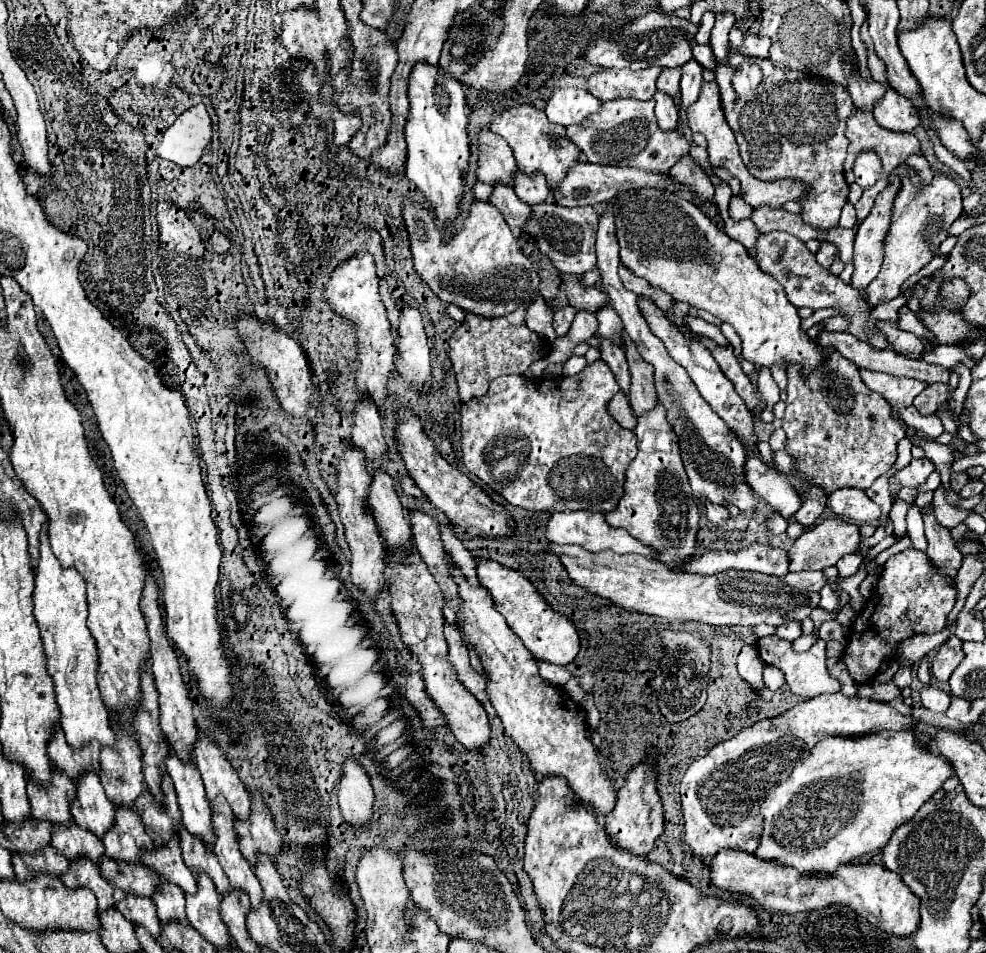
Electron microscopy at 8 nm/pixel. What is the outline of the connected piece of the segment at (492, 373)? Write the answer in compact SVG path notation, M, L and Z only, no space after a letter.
M525 308L499 318L465 314L465 320L449 338L449 360L453 364L461 402L483 396L491 380L501 374L523 374L533 362L541 360L545 352L551 352L551 344L525 326Z

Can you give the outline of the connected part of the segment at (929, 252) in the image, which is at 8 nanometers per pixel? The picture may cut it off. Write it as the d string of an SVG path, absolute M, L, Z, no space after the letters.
M935 174L933 180L927 184L923 182L917 188L911 178L903 178L903 186L893 204L893 220L885 240L885 260L877 274L877 278L867 286L871 306L877 306L885 298L895 298L901 290L901 284L915 272L919 272L927 262L931 262L939 244L947 238L947 230L961 214L961 188L949 176Z

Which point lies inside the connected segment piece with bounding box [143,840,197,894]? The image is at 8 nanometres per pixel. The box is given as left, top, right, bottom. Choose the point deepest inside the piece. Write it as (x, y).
(167, 862)

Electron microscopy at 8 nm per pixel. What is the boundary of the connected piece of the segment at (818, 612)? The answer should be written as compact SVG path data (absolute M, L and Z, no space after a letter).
M819 607L813 608L810 618L814 622L814 632L818 636L818 629L821 626L821 624L825 621L835 619L837 615L840 613L840 611L832 610L832 611L826 611L824 609L821 609Z

